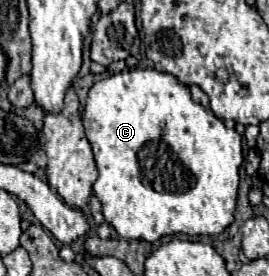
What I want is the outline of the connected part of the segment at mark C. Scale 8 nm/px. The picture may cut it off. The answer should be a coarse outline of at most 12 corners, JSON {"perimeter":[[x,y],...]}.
{"perimeter":[[176,76],[96,82],[82,124],[122,238],[234,222],[242,136]]}

